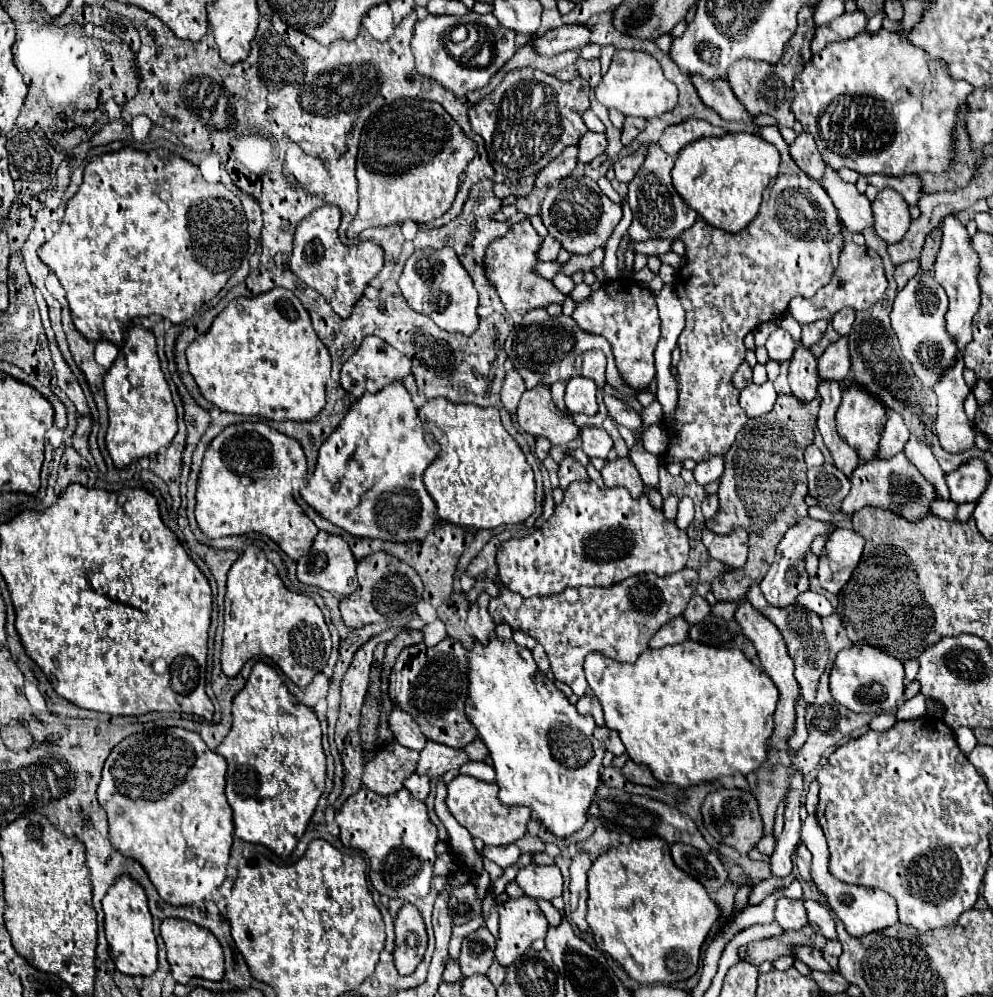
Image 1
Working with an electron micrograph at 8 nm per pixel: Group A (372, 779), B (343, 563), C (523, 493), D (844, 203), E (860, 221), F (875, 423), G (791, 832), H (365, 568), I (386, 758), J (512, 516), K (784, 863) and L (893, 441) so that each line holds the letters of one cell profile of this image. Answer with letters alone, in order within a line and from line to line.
A I
B
C J
D E
F
G K
H
L

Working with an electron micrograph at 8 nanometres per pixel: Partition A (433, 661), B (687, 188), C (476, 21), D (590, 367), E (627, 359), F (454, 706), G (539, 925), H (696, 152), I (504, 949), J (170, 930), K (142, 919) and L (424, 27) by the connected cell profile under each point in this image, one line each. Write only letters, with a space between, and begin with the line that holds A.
A F
B H
C L
D
E
G I
J
K

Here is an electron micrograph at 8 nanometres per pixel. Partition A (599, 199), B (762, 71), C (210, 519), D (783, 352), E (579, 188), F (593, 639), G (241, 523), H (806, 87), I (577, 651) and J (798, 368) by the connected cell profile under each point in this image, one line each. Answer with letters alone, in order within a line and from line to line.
A E
B
C G
D
F I
H
J

